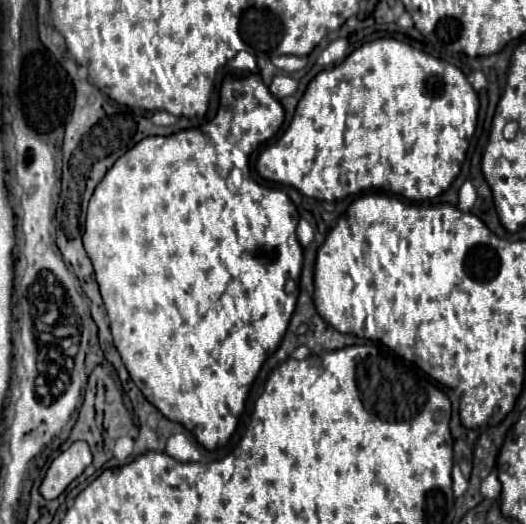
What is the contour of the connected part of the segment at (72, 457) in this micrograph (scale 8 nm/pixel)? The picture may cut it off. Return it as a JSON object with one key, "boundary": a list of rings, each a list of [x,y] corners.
{"boundary":[[[75,441],[67,451],[63,451],[59,457],[55,457],[45,473],[45,479],[39,487],[39,493],[45,499],[59,497],[65,487],[79,477],[85,467],[91,463],[91,451],[85,441]]]}

